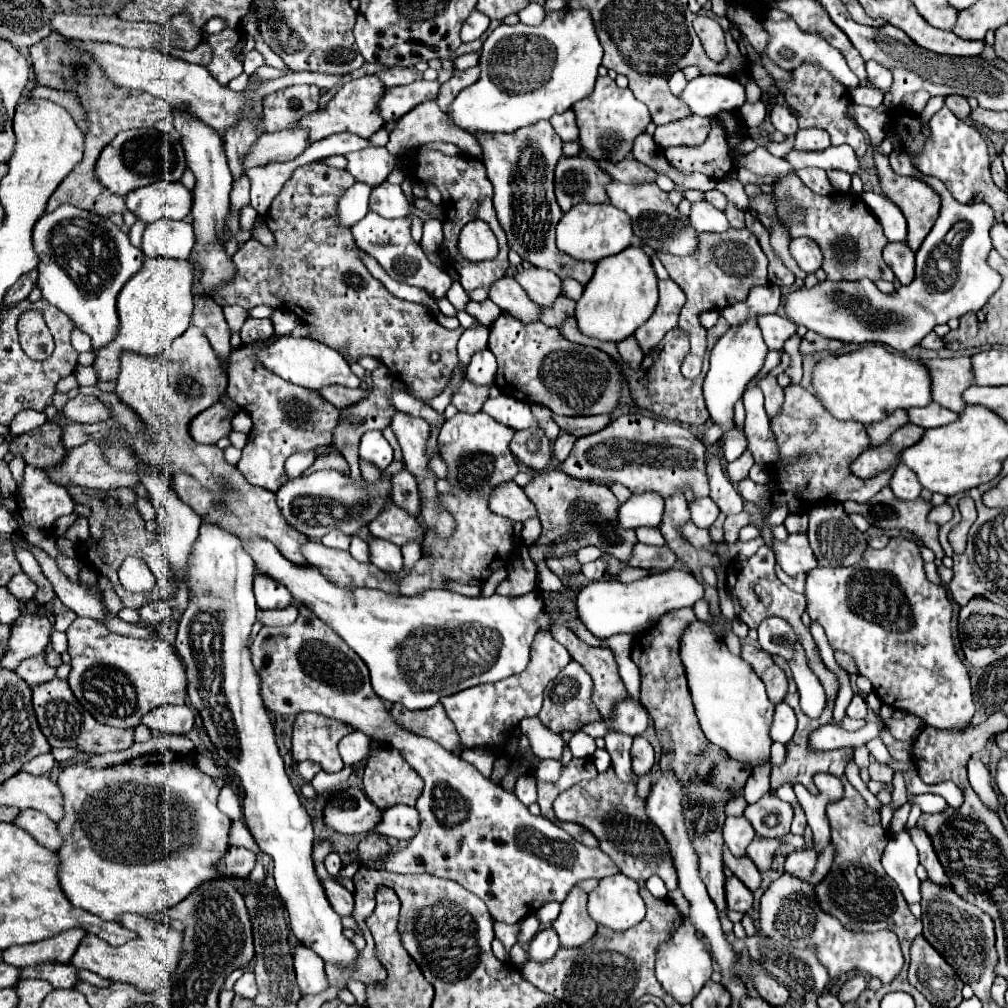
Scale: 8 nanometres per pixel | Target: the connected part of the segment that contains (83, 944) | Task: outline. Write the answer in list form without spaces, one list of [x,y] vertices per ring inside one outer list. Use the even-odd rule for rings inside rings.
[[[134,913],[120,915],[118,923],[122,923],[122,927],[134,931],[136,937],[126,941],[126,945],[112,947],[110,943],[106,943],[104,939],[98,939],[96,935],[84,935],[84,939],[80,941],[80,945],[72,957],[72,965],[94,971],[104,979],[132,983],[140,991],[146,991],[146,993],[158,989],[176,971],[178,959],[182,955],[182,933],[174,931],[172,927],[168,927],[162,921],[154,921],[144,915],[134,915]]]

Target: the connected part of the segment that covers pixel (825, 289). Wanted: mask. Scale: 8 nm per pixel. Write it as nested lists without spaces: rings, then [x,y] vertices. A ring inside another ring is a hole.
[[[893,150],[889,162],[895,173],[916,177],[926,181],[942,202],[940,219],[934,223],[932,231],[924,239],[916,253],[918,269],[910,285],[896,289],[886,295],[870,279],[860,281],[824,281],[814,287],[800,287],[786,293],[784,315],[822,337],[838,339],[844,343],[884,343],[896,351],[910,351],[920,345],[920,341],[938,323],[946,323],[954,317],[962,317],[970,311],[980,311],[986,301],[1000,287],[1000,275],[988,267],[986,255],[993,248],[990,229],[996,219],[994,211],[986,203],[958,205],[958,201],[946,191],[944,183],[934,177],[917,175],[912,168],[910,157],[904,150]],[[948,225],[948,227],[946,227]],[[954,227],[954,237],[946,239],[946,233]]]

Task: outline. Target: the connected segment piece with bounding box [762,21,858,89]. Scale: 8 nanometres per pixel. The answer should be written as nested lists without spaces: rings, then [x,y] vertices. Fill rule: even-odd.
[[[762,21],[762,25],[764,25],[764,29],[770,33],[770,43],[768,43],[768,47],[766,47],[766,55],[768,55],[778,67],[782,67],[782,69],[786,69],[786,71],[792,71],[792,69],[798,67],[800,63],[810,61],[810,63],[818,63],[818,65],[822,65],[826,71],[830,71],[844,87],[848,87],[848,89],[858,87],[858,77],[850,71],[850,67],[848,67],[844,55],[842,55],[838,49],[834,49],[834,47],[832,47],[826,39],[822,39],[820,35],[801,31],[794,21],[778,21],[778,23],[774,23],[774,21]],[[782,49],[790,49],[794,55],[792,55],[790,59],[786,59],[786,57],[780,53]]]

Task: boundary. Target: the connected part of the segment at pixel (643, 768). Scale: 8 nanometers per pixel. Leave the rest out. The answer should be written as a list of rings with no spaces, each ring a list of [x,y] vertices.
[[[634,737],[632,743],[632,769],[636,773],[648,773],[654,765],[654,749],[644,737]]]

